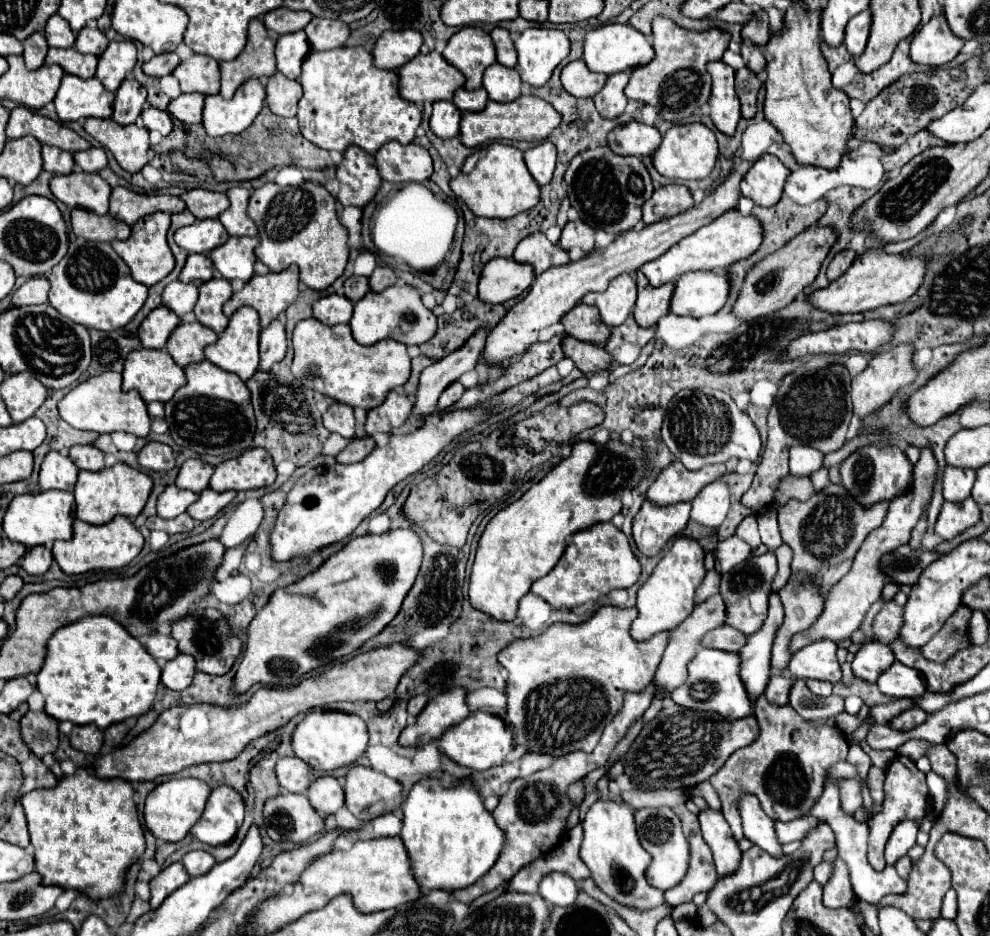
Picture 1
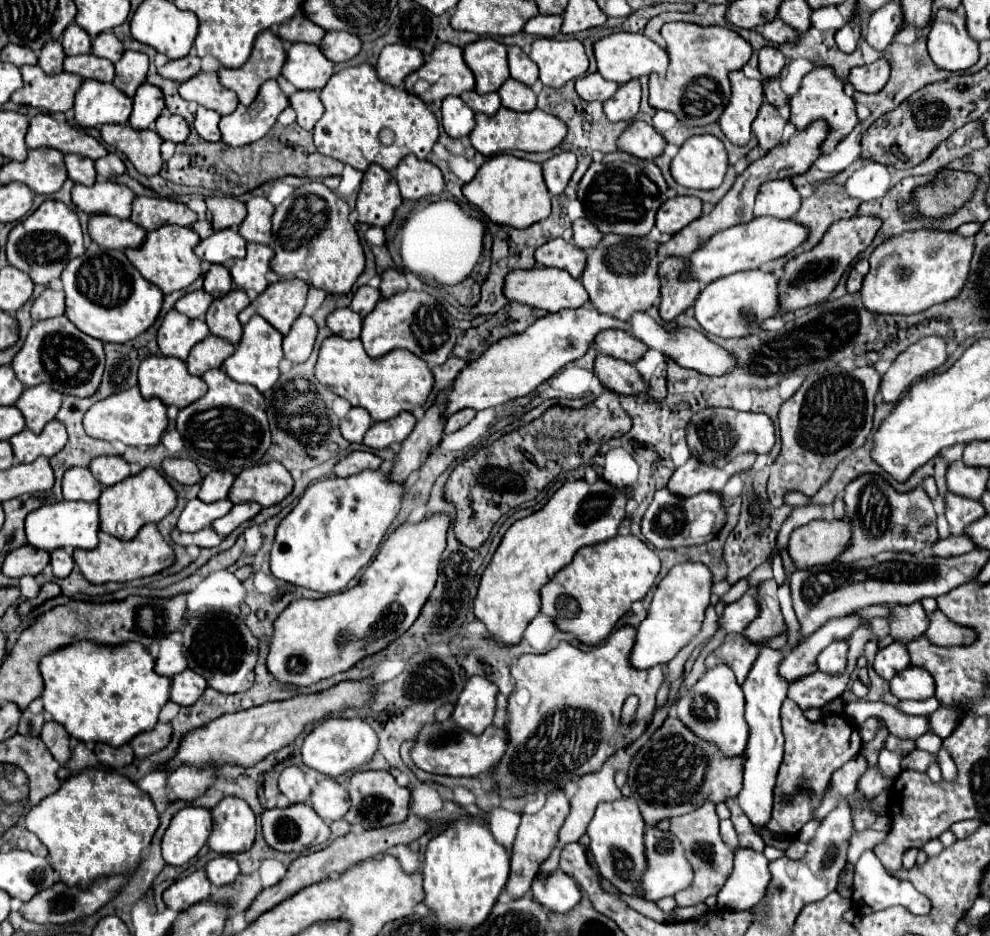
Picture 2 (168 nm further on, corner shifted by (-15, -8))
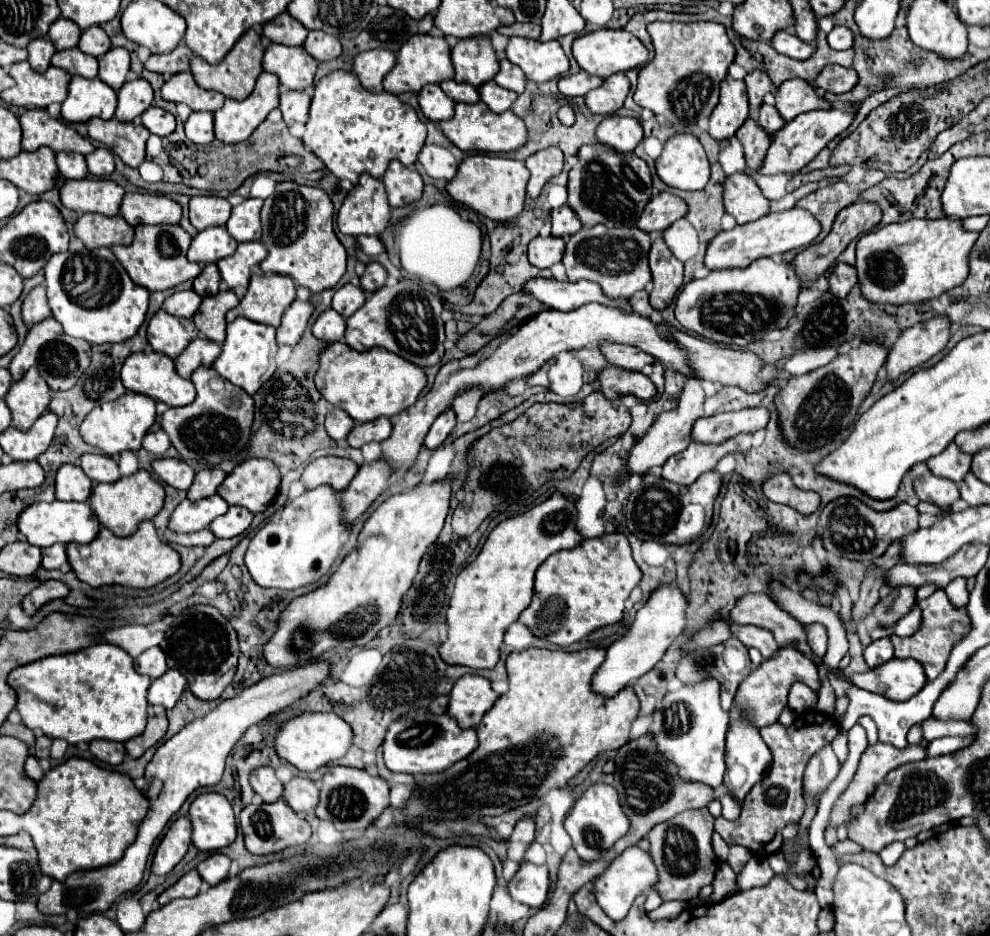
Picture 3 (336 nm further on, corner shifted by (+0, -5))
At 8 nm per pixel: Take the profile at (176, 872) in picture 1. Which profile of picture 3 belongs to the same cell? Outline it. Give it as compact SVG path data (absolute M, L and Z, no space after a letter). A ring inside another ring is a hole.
M192 869L190 873L186 873L178 883L174 883L172 887L168 887L160 897L158 897L158 903L160 905L166 905L178 897L194 897L198 895L200 891L200 885L202 885L202 879L200 875L196 873L196 869Z

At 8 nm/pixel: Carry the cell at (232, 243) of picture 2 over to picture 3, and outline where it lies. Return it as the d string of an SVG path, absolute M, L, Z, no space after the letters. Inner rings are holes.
M208 227L200 231L188 249L188 261L218 263L236 251L236 239L226 233L226 227Z

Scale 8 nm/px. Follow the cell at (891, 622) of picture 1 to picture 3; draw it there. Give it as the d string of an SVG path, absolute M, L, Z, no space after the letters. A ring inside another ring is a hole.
M892 587L890 593L874 605L872 613L882 627L892 627L914 605L916 605L916 589L914 587Z

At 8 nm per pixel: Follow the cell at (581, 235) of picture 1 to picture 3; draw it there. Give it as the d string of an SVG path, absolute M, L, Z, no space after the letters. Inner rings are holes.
M562 205L560 209L554 209L550 213L550 217L552 217L552 235L556 235L556 237L566 239L572 233L582 229L580 219L576 217L576 213L568 205Z

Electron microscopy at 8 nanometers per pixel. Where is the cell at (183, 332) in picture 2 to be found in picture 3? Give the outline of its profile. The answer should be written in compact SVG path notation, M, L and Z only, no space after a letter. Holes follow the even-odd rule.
M160 309L148 323L148 343L154 351L160 351L176 359L184 347L198 337L198 329L190 319L180 319Z

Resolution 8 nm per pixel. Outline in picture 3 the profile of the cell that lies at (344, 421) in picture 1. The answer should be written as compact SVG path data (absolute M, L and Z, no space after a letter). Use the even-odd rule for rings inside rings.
M334 407L328 417L326 417L326 431L328 435L334 439L334 441L340 441L340 439L346 439L348 433L352 431L354 427L354 421L348 413L344 413L342 409Z

